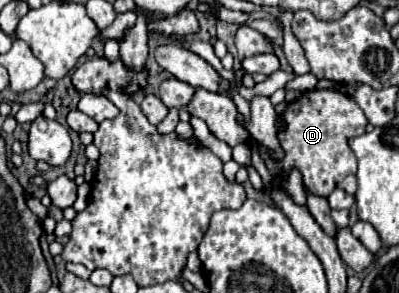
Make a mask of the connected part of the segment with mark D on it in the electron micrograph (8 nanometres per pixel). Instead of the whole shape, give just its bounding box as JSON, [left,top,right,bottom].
[259,89,367,197]

